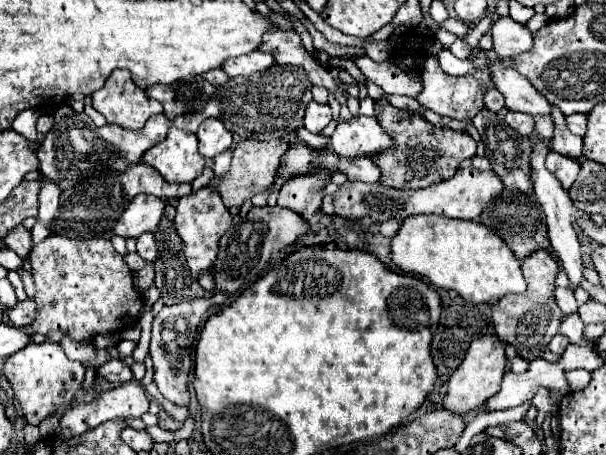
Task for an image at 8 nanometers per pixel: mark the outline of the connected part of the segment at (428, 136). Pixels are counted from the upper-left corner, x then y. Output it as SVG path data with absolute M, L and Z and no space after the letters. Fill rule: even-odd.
M376 100L376 120L382 130L394 140L394 144L374 154L372 160L380 168L380 182L392 188L424 188L434 182L450 178L462 160L472 158L476 154L476 142L468 132L458 132L442 126L434 126L426 122L420 114L410 114L406 110L398 110L386 100Z

